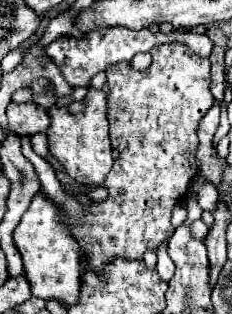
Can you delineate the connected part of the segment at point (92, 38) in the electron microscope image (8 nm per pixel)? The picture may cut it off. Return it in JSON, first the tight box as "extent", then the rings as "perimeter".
{"extent":[49,25,213,87],"perimeter":[[[115,25],[115,27],[103,27],[103,29],[87,31],[81,39],[77,39],[73,35],[63,35],[63,37],[55,39],[49,45],[49,51],[51,51],[53,61],[59,65],[63,77],[69,81],[69,85],[73,85],[73,87],[89,87],[93,75],[105,71],[109,65],[115,65],[115,63],[121,63],[121,61],[131,61],[135,53],[151,51],[151,47],[155,47],[159,43],[170,43],[173,41],[185,43],[194,53],[204,58],[209,57],[213,49],[213,44],[206,34],[181,33],[178,31],[169,34],[151,33],[149,29],[133,31],[133,29],[125,29],[121,25]]]}

